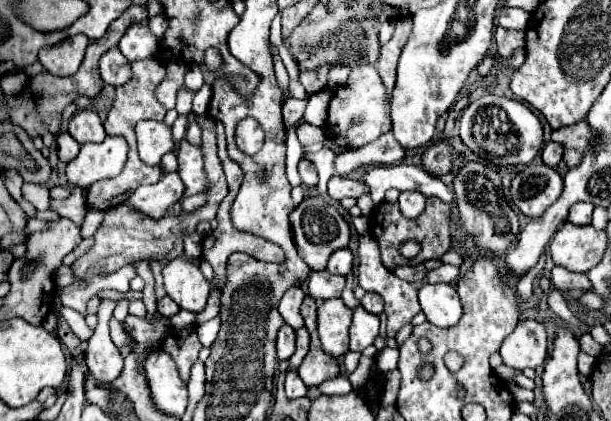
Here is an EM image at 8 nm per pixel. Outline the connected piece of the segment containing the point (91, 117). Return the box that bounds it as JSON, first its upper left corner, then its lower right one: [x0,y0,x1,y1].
[68,111,106,143]

